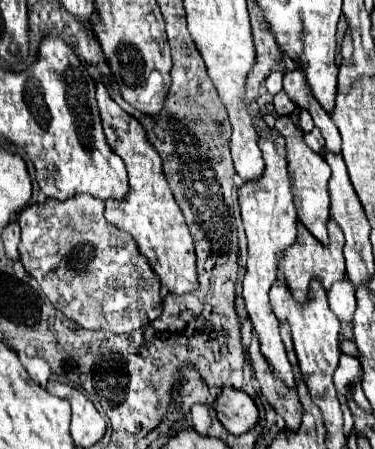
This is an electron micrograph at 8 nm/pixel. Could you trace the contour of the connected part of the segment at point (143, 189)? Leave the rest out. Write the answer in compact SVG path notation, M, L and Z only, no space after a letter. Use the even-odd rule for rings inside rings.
M98 84L96 98L98 98L98 108L108 144L112 152L116 152L124 160L130 178L128 198L122 202L114 202L114 200L106 202L106 220L136 240L140 254L148 260L150 268L158 274L162 286L170 294L178 294L178 296L190 294L198 288L194 240L166 182L166 176L162 172L162 160L156 154L156 150L148 144L142 124L130 114L126 114L108 96L102 84Z

